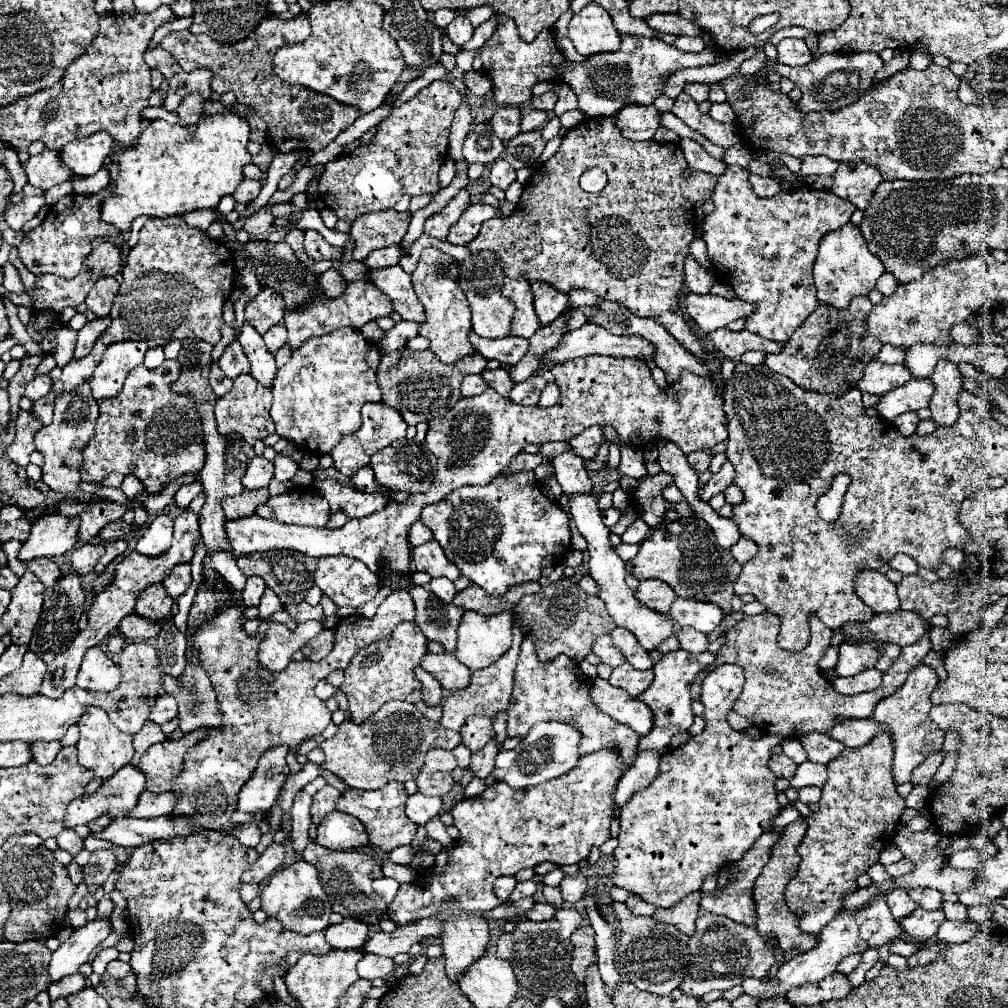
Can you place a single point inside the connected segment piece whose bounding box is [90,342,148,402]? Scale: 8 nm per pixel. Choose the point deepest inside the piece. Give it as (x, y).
(108, 378)

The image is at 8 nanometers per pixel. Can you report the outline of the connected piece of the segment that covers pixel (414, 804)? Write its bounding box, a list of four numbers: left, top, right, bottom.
[406,792,444,826]

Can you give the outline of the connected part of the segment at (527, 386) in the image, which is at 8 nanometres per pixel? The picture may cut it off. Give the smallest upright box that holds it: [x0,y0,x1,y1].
[510,374,546,406]

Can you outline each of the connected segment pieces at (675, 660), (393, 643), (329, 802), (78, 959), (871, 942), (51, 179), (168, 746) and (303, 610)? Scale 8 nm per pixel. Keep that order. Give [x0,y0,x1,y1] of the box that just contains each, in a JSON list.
[[638,650,716,754],[340,622,426,722],[310,785,340,824],[48,918,112,980],[742,896,912,1000],[20,150,72,190],[140,728,208,792],[286,602,324,622]]

